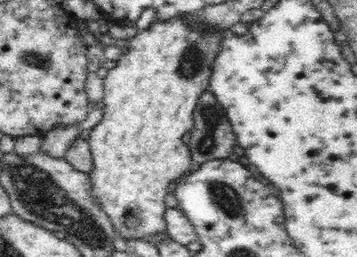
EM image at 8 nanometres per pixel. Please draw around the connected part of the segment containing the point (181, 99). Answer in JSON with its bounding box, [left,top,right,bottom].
[89,16,229,238]

